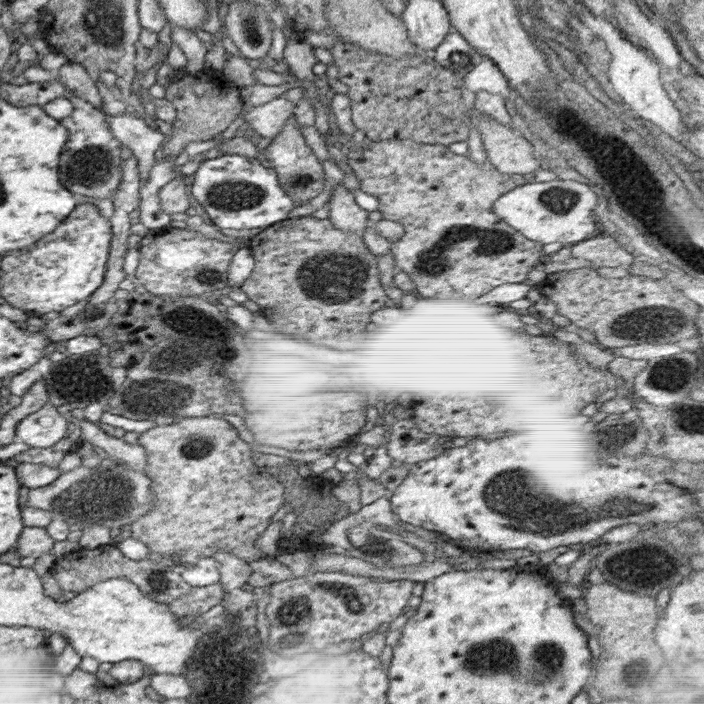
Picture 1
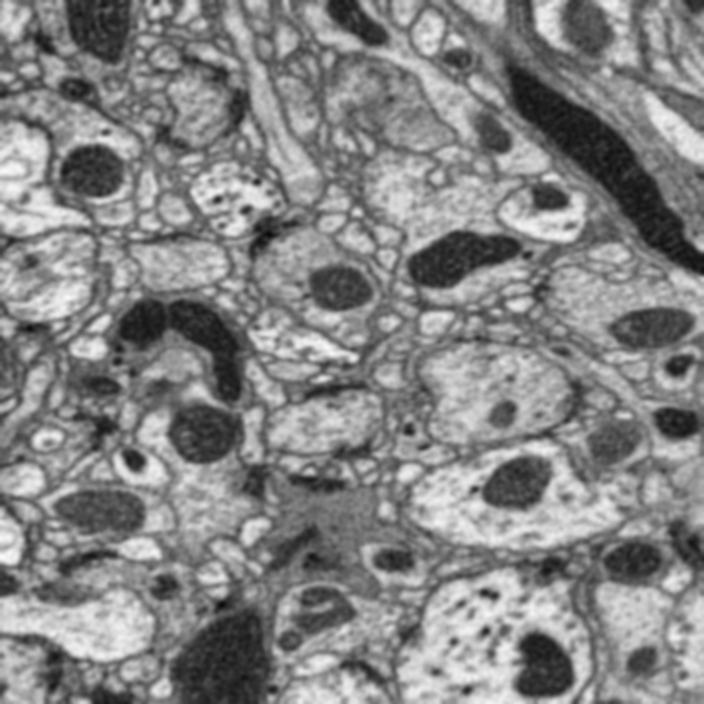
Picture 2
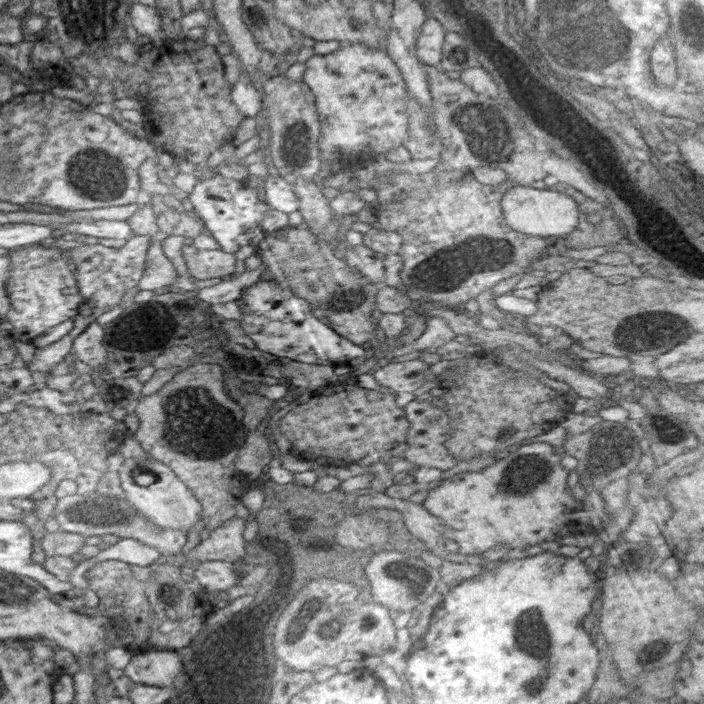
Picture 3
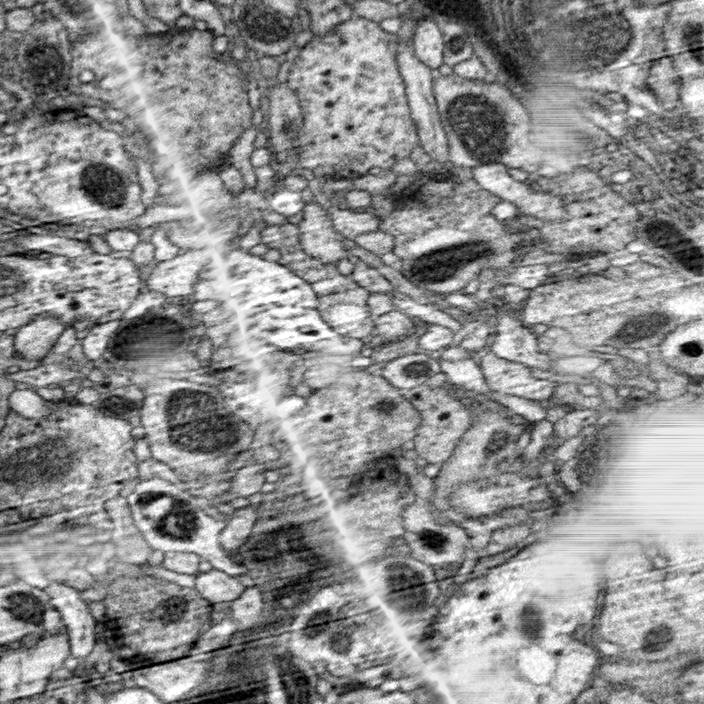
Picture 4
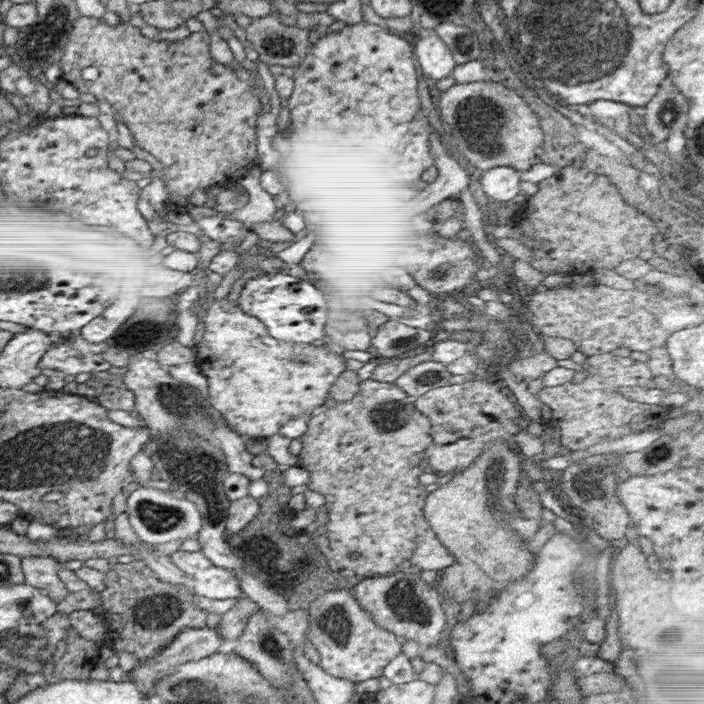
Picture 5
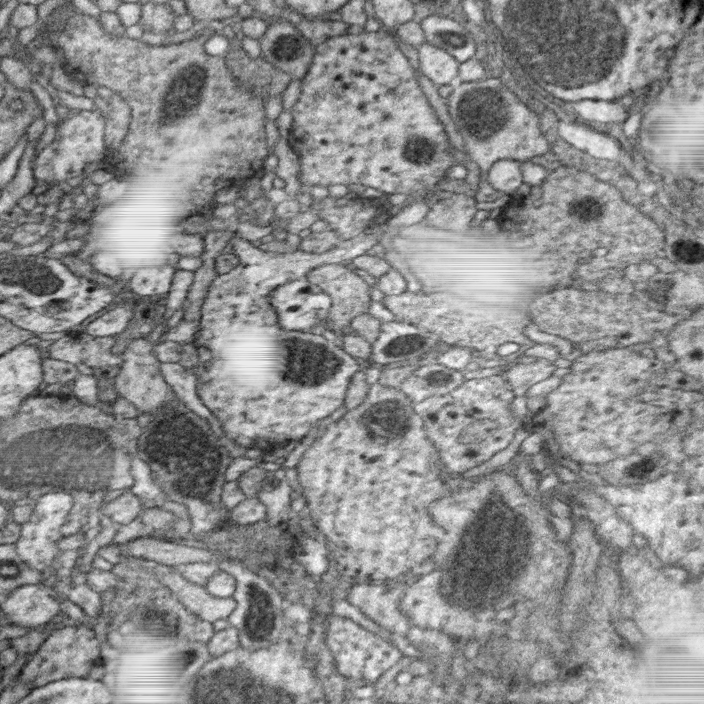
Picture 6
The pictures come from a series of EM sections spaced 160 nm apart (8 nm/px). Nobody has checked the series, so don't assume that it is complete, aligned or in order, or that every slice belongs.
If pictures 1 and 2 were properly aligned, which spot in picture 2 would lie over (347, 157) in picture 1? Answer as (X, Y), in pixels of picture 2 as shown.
(347, 157)

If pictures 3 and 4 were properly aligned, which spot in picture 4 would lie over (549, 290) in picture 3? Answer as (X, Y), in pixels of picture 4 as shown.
(545, 283)

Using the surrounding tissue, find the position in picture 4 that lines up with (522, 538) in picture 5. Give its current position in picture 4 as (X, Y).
(518, 531)

